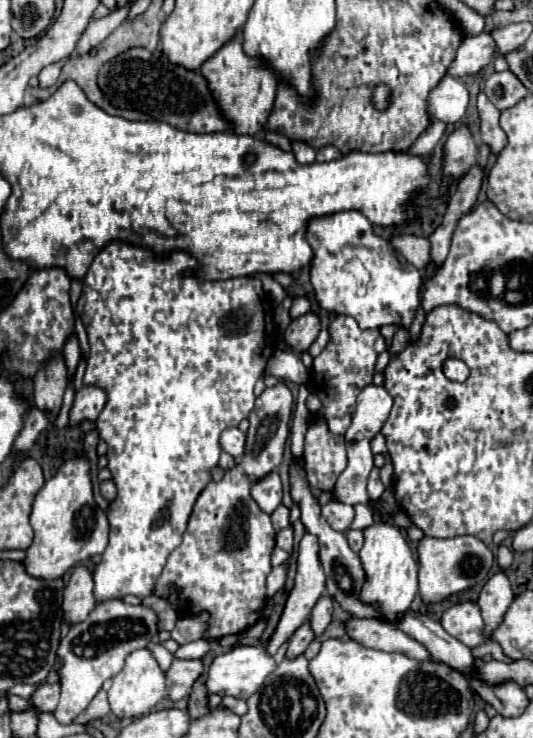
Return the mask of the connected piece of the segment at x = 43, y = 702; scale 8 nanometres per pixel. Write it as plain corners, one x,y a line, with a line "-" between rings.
54,683
54,685
42,685
34,697
32,697
32,703
42,711
54,711
56,705
58,705
58,697
60,697
60,685

